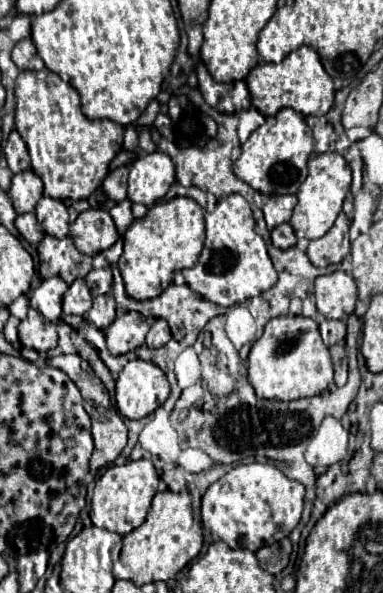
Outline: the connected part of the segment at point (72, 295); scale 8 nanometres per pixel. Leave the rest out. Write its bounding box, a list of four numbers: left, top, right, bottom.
[62,279,92,315]

